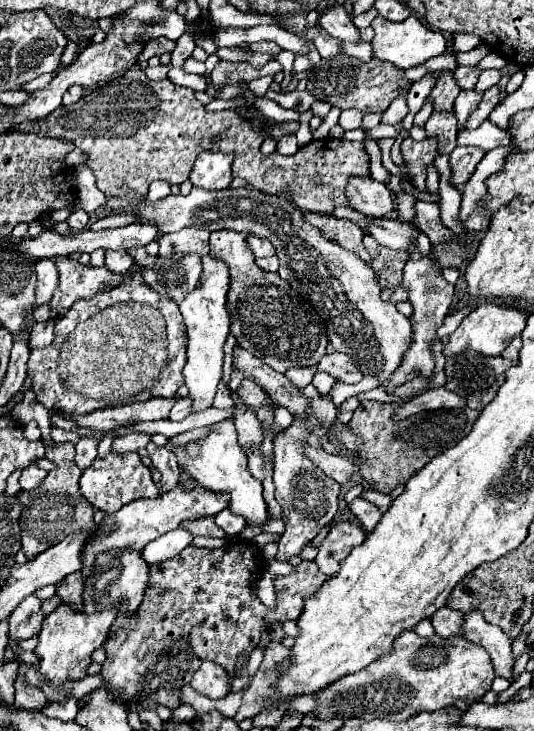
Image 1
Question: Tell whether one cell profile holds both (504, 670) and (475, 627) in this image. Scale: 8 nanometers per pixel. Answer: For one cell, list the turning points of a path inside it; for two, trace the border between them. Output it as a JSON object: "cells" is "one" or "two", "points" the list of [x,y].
{"cells":"one","points":[[500,646]]}

